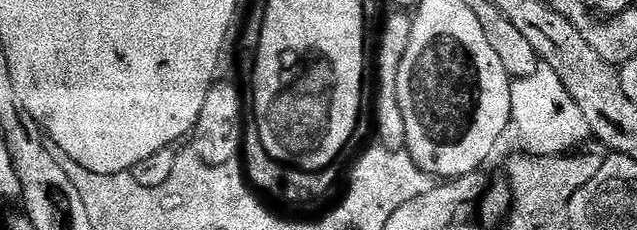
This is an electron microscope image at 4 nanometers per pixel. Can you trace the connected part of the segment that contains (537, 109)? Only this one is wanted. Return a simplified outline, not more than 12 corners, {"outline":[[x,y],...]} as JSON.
{"outline":[[553,69],[512,81],[514,133],[533,157],[589,140]]}

